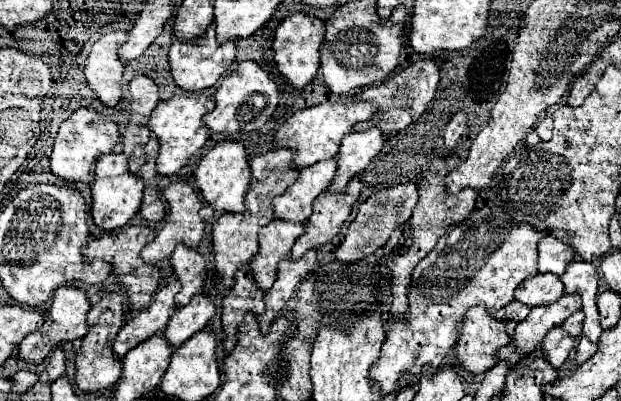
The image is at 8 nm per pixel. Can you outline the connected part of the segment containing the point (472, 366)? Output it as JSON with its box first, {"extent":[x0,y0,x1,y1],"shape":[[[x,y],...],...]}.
{"extent":[456,306,512,374],"shape":[[[474,306],[464,316],[464,326],[456,344],[458,364],[472,374],[484,374],[498,364],[498,350],[508,346],[512,338],[506,332],[506,322],[490,316],[486,306]]]}

